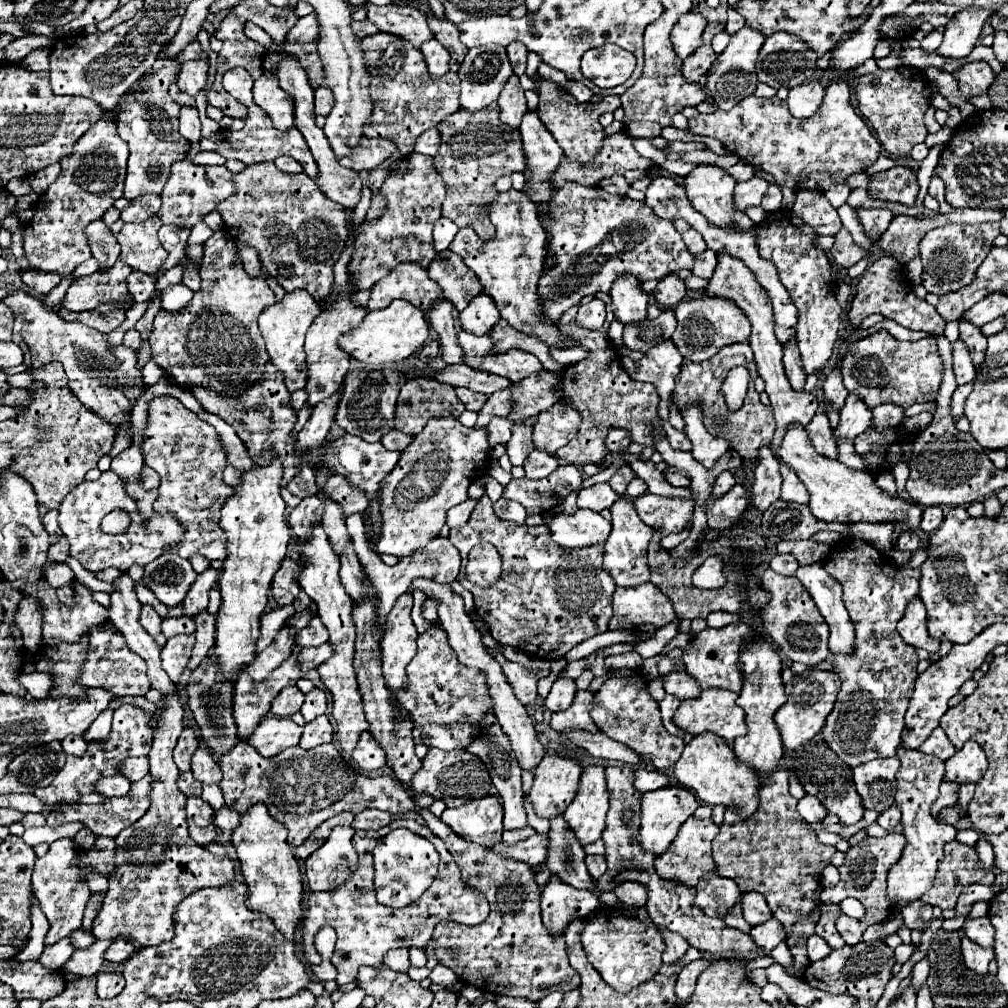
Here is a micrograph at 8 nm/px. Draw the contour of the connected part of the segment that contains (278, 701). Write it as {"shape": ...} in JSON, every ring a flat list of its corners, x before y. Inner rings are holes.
{"shape":[[286,687,274,701,272,701,272,713,278,717,290,717,296,711,300,711,304,703,304,693,298,687]]}

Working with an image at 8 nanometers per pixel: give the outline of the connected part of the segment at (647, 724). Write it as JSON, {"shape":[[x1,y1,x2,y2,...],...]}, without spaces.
{"shape":[[626,669,622,671,620,677,606,679,602,683,600,691,594,693,594,707,590,711,590,717,602,729,602,733,612,737,614,741,628,745,638,755,642,755,646,761,654,763,656,769,668,769,680,759,684,741,682,741,682,737,670,735,664,729,658,703,646,693,644,685,646,685,646,681,640,673,636,673,636,671,632,673]]}

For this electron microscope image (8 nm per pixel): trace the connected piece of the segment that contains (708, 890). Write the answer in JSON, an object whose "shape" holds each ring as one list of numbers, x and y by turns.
{"shape":[[710,871,706,875,700,877,698,885,696,885,696,905,706,905,702,907,702,911,708,913,716,913,716,917,724,919,726,913,730,911,730,907,736,905,736,901,742,897,738,885,734,885,734,881,730,881,728,877,720,877,718,871]]}

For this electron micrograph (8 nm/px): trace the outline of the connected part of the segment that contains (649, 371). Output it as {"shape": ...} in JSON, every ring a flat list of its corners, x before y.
{"shape":[[668,339,656,347,652,347,640,363,634,363,630,357,622,357,624,369,630,373,630,377,638,381,648,381,658,389,660,403,658,403,658,415,660,419,670,417,670,395,674,391,674,381,680,373,684,357,680,355,678,347]]}

